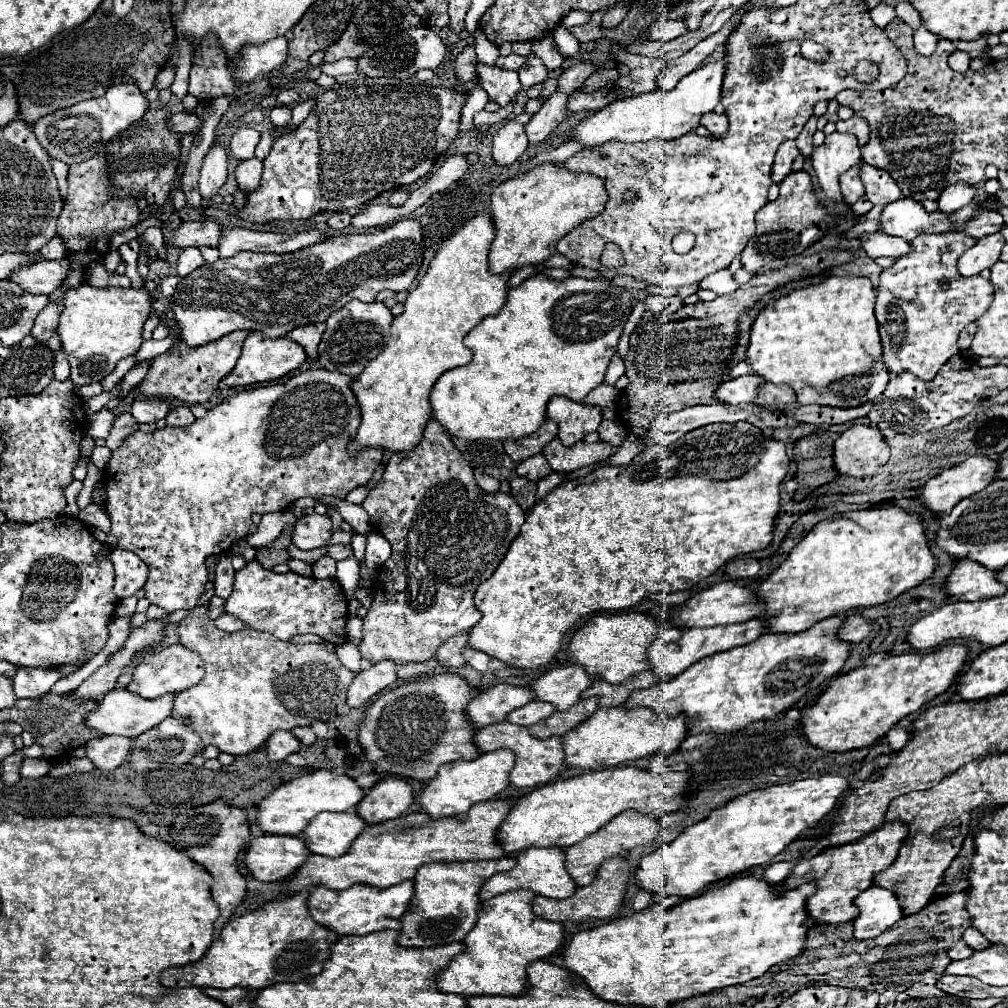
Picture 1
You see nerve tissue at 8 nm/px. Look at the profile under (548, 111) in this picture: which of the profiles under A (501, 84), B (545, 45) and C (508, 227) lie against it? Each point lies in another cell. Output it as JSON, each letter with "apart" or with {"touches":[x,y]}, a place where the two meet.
{"A":"apart","B":"apart","C":"apart"}

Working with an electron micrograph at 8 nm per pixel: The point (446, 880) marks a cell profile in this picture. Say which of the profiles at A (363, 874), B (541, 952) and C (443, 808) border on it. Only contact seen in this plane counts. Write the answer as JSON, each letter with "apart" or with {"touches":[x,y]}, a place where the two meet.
{"A":{"touches":[456,861]},"B":{"touches":[475,921]},"C":"apart"}

